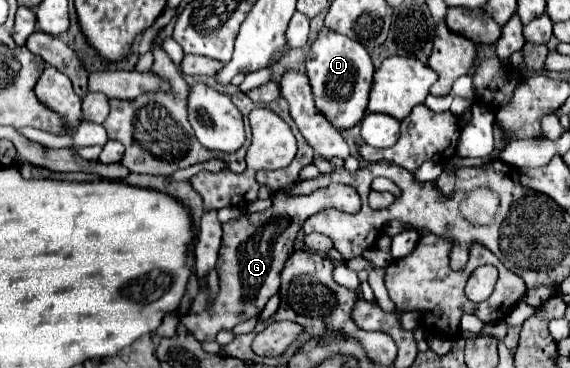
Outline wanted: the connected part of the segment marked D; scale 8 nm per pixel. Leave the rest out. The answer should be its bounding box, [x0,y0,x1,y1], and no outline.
[306,26,374,132]

